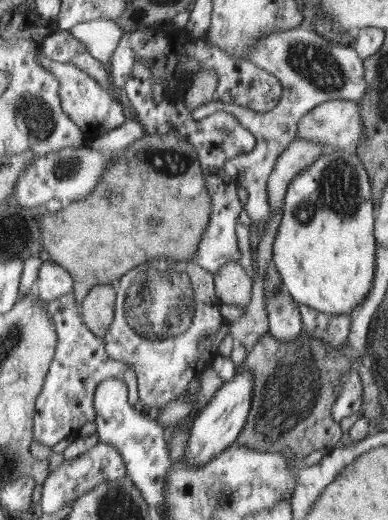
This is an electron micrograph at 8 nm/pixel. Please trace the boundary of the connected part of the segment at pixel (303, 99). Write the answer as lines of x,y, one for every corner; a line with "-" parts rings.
301,26
263,35
253,45
249,60
280,80
283,90
276,107
260,113
238,104
215,99
193,109
190,114
193,120
201,122
210,114
229,113
255,137
256,144
248,153
229,157
223,166
225,172
239,186
244,218
251,223
265,223
271,214
268,180
276,168
281,152
297,137
297,124
313,108
329,100
351,99
359,104
367,91
368,82
365,80
363,58
353,45
347,47
337,43
331,44
319,34
309,32

